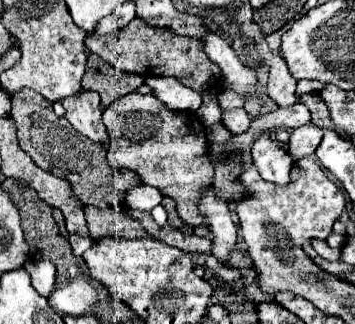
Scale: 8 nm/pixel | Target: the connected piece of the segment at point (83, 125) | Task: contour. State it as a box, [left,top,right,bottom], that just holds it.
[63,89,107,149]

